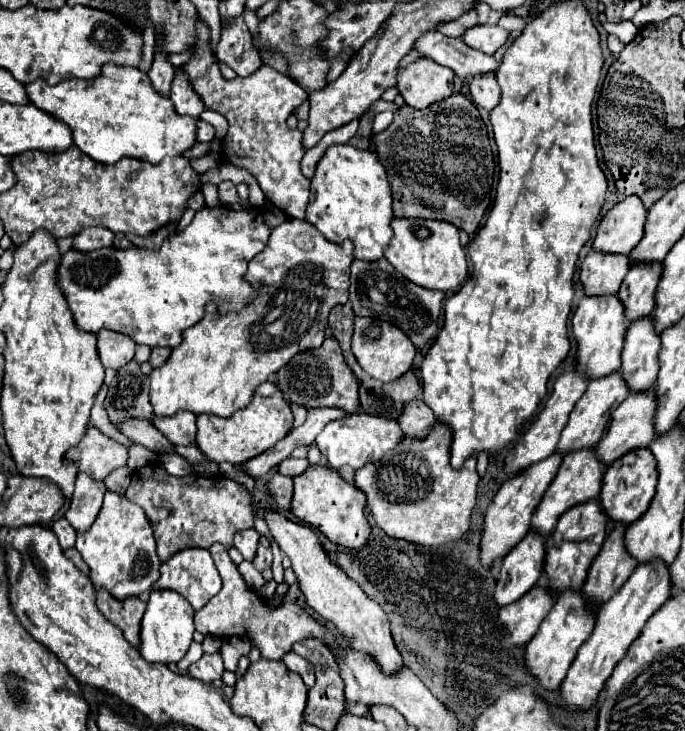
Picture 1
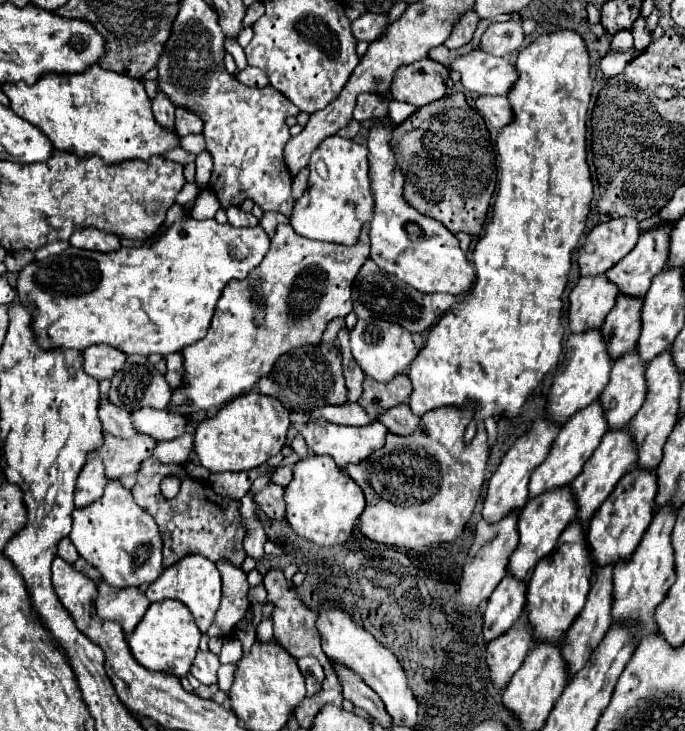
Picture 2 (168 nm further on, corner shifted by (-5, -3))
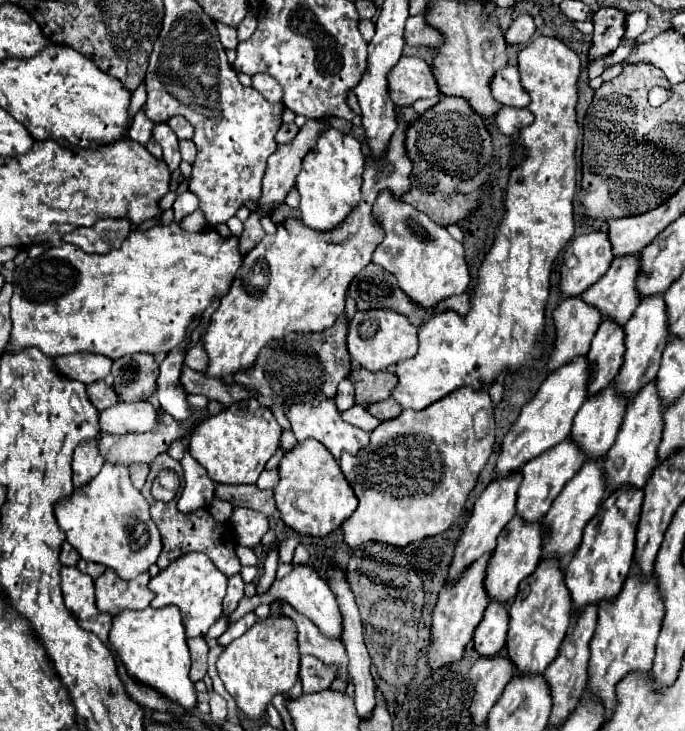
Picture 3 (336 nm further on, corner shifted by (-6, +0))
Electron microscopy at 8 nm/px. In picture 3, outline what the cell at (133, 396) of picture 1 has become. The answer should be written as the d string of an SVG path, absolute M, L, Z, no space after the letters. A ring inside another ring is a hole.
M132 354L112 364L114 390L122 402L136 402L142 394L150 396L156 388L158 364L152 354Z

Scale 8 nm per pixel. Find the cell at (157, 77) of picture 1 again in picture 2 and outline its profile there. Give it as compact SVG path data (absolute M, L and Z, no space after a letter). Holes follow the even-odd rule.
M157 91L157 97L153 99L153 113L157 121L163 123L163 127L173 127L175 105L171 105L171 99L167 99L167 95L161 91Z

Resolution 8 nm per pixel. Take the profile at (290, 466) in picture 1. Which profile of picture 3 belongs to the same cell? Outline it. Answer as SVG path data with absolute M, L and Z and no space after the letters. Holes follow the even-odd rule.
M264 470L264 472L260 474L256 486L258 486L260 490L274 490L276 484L278 484L278 480L280 480L280 478L278 478L278 470Z

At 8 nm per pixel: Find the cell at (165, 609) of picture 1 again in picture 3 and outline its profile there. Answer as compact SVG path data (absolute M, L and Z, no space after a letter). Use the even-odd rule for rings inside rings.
M146 608L146 610L122 610L112 618L112 628L110 628L110 636L108 636L108 644L110 650L118 656L118 660L122 662L122 666L126 668L128 676L134 678L134 682L148 686L152 690L156 690L158 694L170 698L174 704L182 706L186 712L192 712L194 706L198 704L198 696L196 696L196 688L188 678L188 670L190 670L190 654L188 654L188 646L186 646L186 638L184 638L184 624L180 620L180 612L176 612L176 608Z

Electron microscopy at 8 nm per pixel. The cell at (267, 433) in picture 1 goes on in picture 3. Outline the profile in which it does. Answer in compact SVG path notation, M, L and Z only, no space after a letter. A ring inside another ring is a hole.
M256 398L224 408L220 414L204 418L190 436L190 456L206 468L208 476L218 484L256 484L266 462L278 450L280 424L272 412L258 404Z

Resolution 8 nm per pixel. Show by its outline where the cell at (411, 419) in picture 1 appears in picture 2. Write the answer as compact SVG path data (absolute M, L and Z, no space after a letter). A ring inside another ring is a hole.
M409 405L393 407L391 411L383 413L383 417L379 417L379 421L385 427L389 427L391 433L397 433L397 435L411 435L421 425L421 419L411 413L411 407Z

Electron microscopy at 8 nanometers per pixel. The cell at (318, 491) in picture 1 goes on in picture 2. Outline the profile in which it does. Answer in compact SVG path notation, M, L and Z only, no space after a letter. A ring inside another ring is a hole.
M313 455L295 463L293 481L285 487L285 501L287 521L293 531L323 547L347 543L365 509L365 495L361 487L351 481L331 457L325 455Z

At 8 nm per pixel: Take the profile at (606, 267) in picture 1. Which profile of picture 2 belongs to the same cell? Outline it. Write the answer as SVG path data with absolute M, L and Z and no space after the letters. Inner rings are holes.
M607 275L581 277L569 295L569 327L583 331L583 327L601 327L607 313L613 309L619 287Z

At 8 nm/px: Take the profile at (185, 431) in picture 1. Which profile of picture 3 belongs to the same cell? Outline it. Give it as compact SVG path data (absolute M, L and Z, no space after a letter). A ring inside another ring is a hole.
M118 402L98 414L98 424L100 432L108 434L144 432L156 424L156 416L158 412L150 402Z

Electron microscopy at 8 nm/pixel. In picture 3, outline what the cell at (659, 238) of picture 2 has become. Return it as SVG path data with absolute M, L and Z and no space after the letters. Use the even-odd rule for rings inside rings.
M636 256L614 258L608 272L584 292L582 300L620 326L628 322L636 306L640 304L640 296L636 298Z

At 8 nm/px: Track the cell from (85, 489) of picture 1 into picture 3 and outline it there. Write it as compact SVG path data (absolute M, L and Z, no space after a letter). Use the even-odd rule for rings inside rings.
M96 436L94 440L82 442L74 450L74 456L72 456L72 482L74 482L76 488L88 484L88 480L92 480L104 464L104 458L98 452L98 440L100 440L100 436Z

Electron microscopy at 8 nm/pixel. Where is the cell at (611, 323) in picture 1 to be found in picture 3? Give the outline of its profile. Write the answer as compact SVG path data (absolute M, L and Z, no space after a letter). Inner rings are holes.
M584 356L576 358L572 364L566 364L560 370L552 372L544 380L544 384L540 386L536 396L522 408L518 420L512 424L512 428L504 436L502 450L500 450L500 456L496 462L496 470L494 470L494 478L506 478L506 476L518 472L526 462L534 460L548 448L552 448L552 446L560 444L564 438L568 438L568 432L572 428L572 418L580 410L580 404L584 404L584 400L588 398L588 392L586 392L588 380L590 380L590 368L588 368L588 360Z

